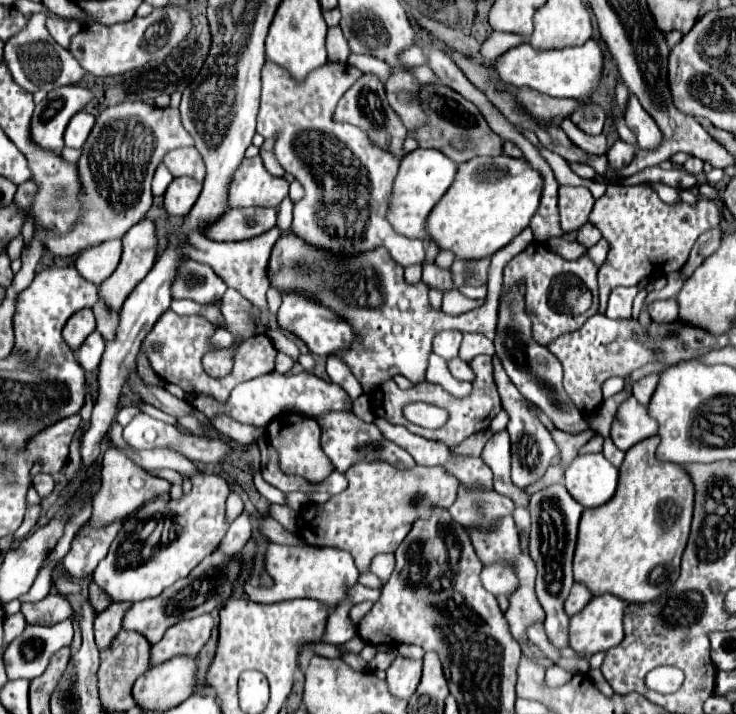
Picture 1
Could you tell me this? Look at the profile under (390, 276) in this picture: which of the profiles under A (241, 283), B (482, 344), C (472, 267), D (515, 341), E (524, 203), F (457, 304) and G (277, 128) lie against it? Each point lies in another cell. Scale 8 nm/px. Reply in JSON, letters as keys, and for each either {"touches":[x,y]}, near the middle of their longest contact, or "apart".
{"A":{"touches":[269,261]},"B":{"touches":[480,334]},"C":{"touches":[488,271]},"D":{"touches":[497,317]},"E":{"touches":[509,241]},"F":{"touches":[462,312]},"G":{"touches":[306,244]}}

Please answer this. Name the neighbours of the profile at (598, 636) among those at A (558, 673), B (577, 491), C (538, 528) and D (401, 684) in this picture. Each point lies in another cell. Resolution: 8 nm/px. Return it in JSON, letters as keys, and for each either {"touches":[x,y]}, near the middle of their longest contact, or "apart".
{"A":"apart","B":"apart","C":{"touches":[568,632]},"D":"apart"}

